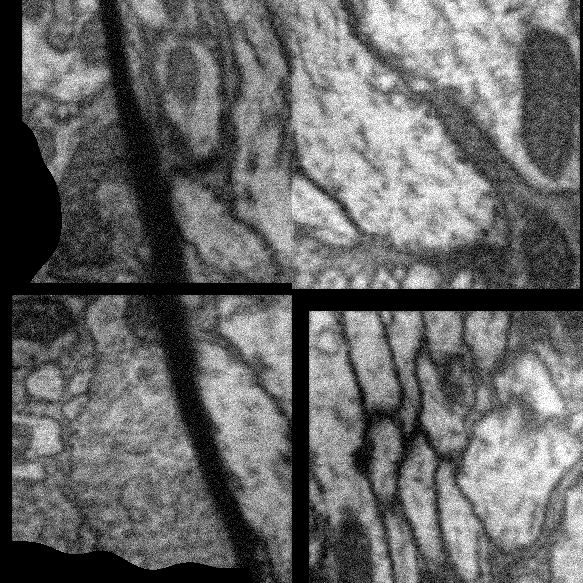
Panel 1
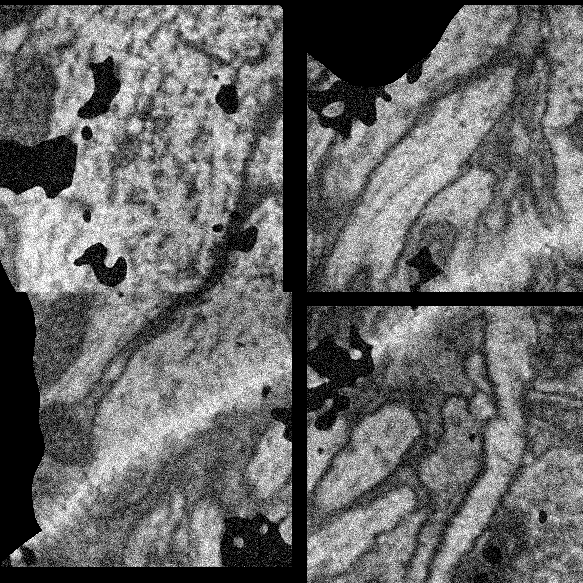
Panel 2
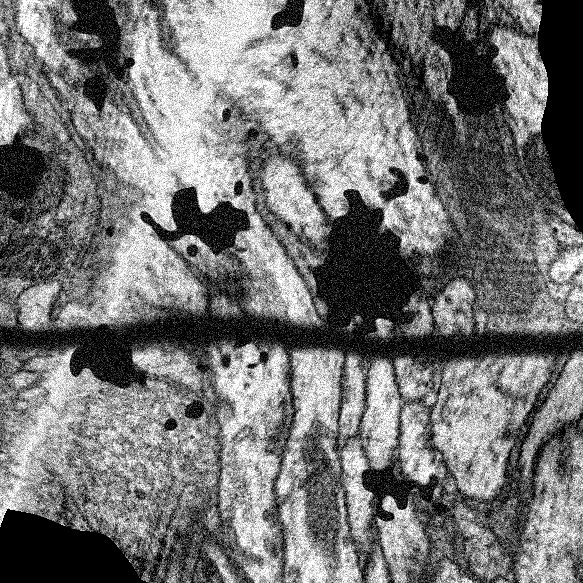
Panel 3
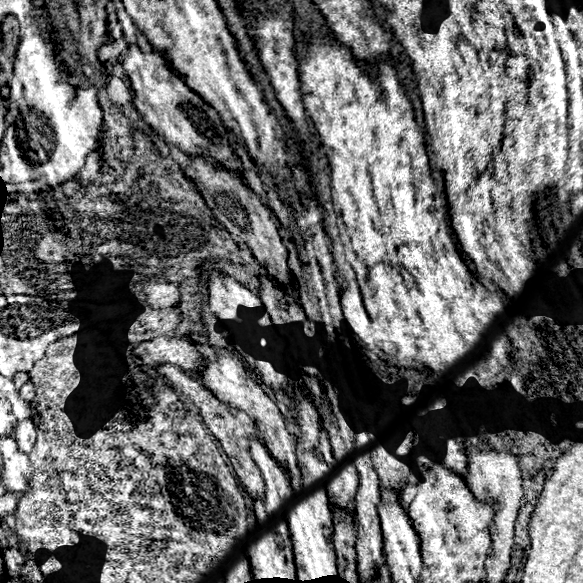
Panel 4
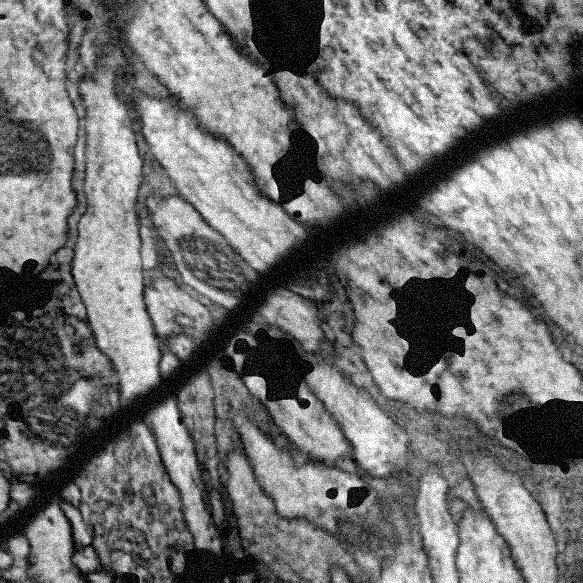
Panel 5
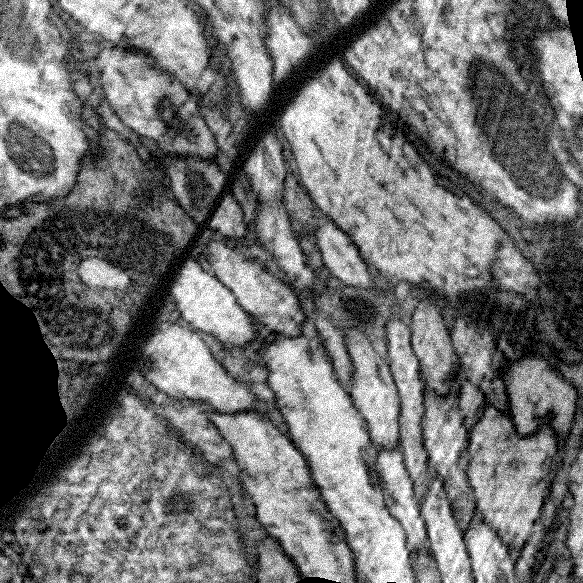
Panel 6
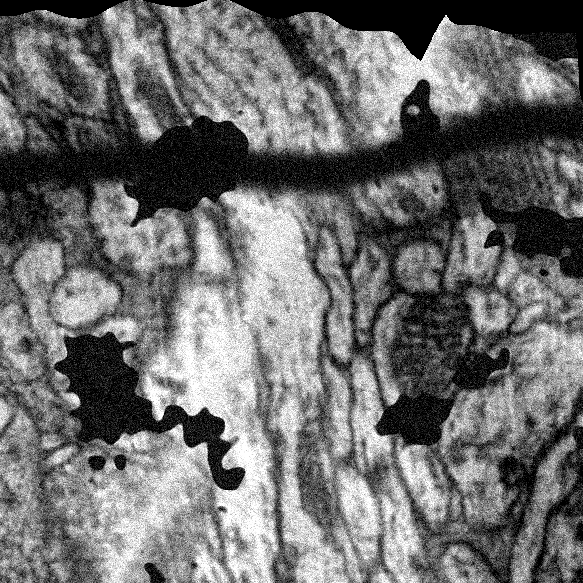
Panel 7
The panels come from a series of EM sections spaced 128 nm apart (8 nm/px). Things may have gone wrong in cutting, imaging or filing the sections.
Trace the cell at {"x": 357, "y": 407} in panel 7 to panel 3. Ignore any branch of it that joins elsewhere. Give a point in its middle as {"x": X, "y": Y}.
{"x": 380, "y": 427}

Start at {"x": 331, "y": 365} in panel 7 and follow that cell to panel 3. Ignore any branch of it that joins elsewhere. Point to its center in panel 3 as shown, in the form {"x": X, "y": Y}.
{"x": 353, "y": 402}

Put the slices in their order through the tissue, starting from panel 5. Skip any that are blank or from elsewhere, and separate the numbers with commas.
5, 2, 4, 6, 1, 3, 7

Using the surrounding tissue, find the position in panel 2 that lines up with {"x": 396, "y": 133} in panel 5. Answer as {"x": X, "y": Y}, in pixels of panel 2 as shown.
{"x": 223, "y": 177}

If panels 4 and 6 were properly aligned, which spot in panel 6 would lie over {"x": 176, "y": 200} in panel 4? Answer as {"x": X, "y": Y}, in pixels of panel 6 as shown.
{"x": 170, "y": 218}

